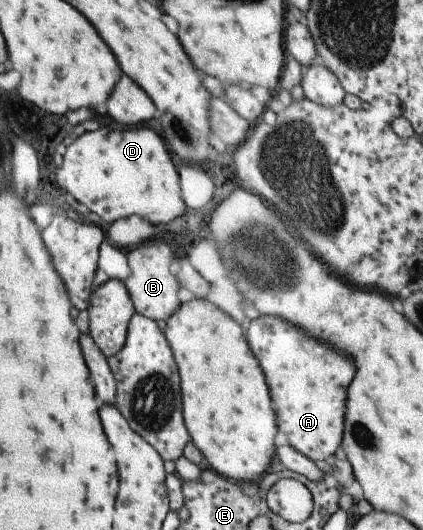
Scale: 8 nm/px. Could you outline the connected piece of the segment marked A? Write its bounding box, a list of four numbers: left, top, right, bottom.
[247,315,355,462]

